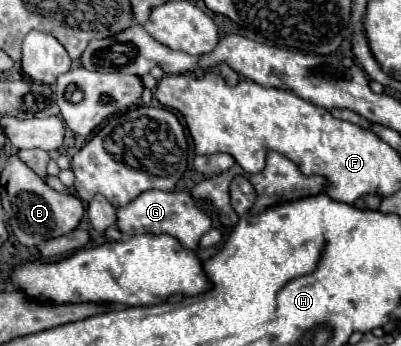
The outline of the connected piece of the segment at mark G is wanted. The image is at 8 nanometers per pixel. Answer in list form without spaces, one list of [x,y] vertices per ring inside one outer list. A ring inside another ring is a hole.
[[[144,191],[128,205],[116,207],[116,227],[126,237],[140,233],[168,233],[176,237],[184,247],[198,249],[198,241],[212,227],[212,221],[206,211],[194,203],[188,191]]]

